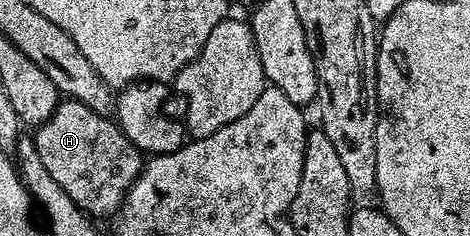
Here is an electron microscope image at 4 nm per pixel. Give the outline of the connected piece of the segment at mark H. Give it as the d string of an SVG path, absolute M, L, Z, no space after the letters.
M74 98L58 101L53 115L36 127L32 137L48 175L89 216L116 215L131 184L141 175L142 150L127 140L112 117L95 112Z

